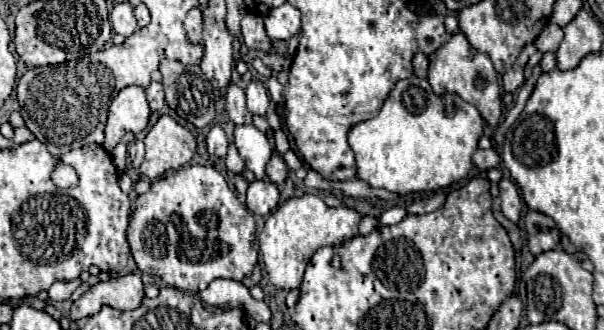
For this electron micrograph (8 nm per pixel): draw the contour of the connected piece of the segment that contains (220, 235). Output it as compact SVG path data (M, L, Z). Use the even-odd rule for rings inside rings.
M184 166L176 172L166 172L152 182L152 188L136 198L128 226L128 244L138 268L146 274L160 276L166 284L200 292L216 278L244 280L258 264L258 248L254 244L256 222L252 212L228 188L226 180L212 166Z

